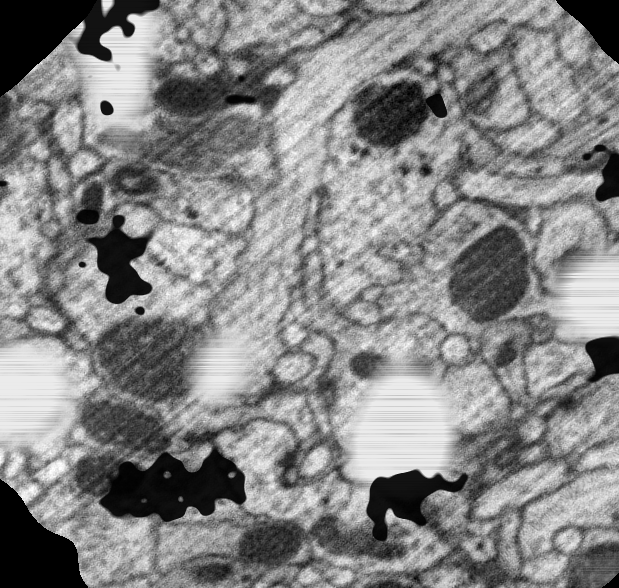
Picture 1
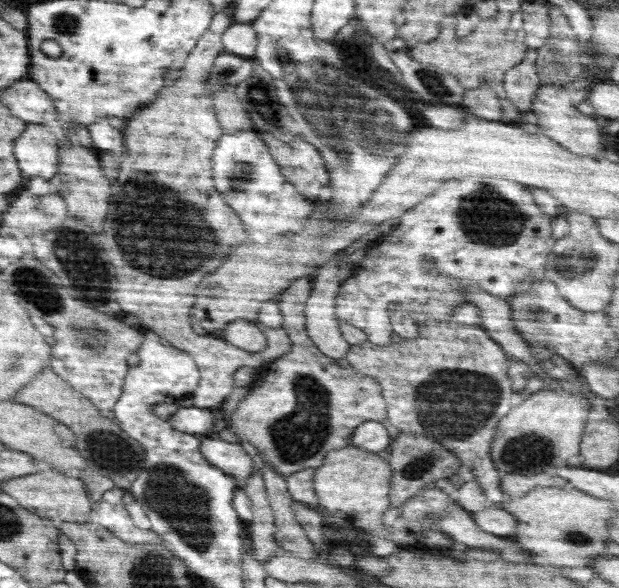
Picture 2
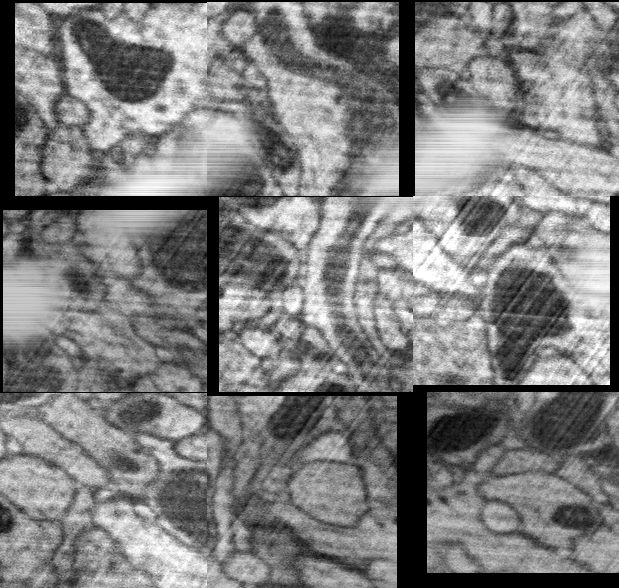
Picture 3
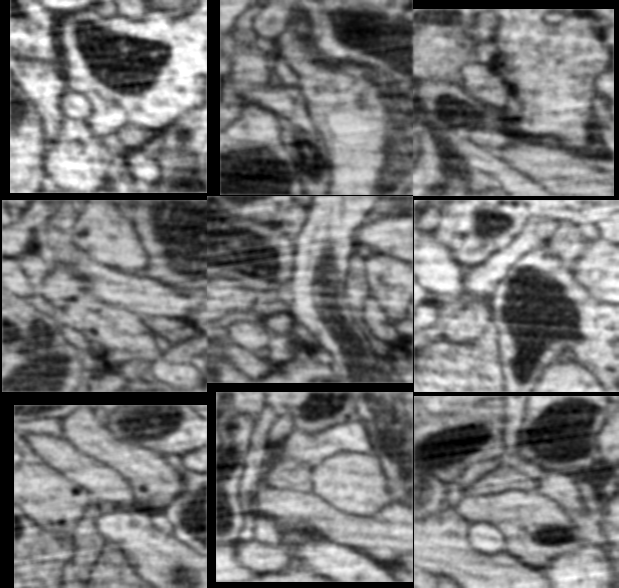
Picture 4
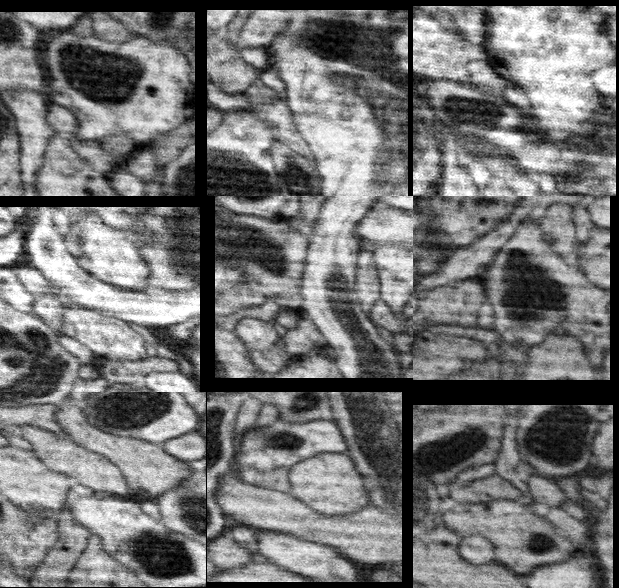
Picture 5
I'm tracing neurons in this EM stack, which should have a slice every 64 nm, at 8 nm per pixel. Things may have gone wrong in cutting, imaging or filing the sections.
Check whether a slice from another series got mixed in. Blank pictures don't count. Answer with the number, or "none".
none

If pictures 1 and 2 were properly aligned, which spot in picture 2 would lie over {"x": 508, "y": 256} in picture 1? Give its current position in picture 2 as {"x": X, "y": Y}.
{"x": 480, "y": 403}

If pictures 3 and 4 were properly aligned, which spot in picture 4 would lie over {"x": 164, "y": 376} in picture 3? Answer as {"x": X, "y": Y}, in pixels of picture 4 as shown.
{"x": 163, "y": 366}

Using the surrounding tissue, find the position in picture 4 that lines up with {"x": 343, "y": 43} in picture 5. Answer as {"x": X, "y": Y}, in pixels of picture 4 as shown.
{"x": 361, "y": 33}

